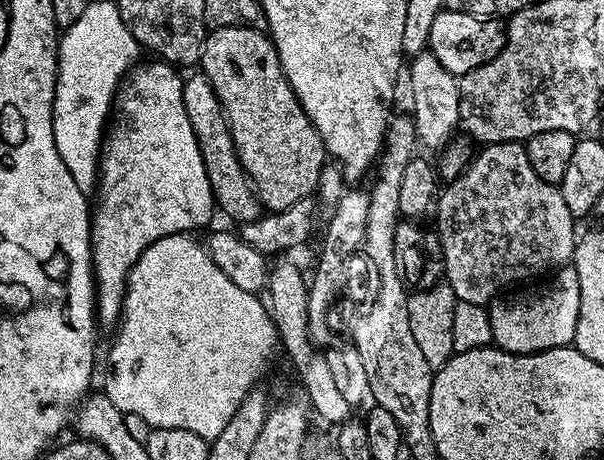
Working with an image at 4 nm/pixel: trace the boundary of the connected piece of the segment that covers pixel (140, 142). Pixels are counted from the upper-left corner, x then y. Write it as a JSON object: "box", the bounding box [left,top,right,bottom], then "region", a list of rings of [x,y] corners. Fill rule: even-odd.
{"box":[90,60,217,323],"region":[[[163,60],[151,61],[141,61],[121,82],[114,102],[114,121],[107,127],[100,147],[95,206],[90,217],[92,276],[96,280],[96,313],[101,323],[115,323],[123,315],[128,274],[145,248],[171,234],[188,234],[202,229],[211,220],[212,210],[214,214],[217,209],[216,197],[210,188],[210,176],[206,176],[206,164],[202,160],[194,128],[190,128],[190,116],[186,116],[181,71]]]}

